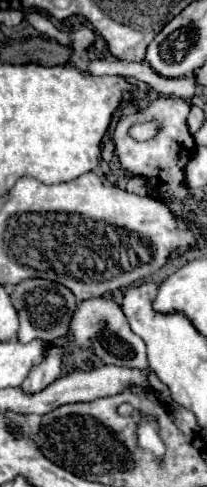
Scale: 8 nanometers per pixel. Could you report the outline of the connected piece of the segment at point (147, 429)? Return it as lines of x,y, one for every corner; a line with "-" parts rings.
145,419
139,429
137,429
137,435
139,435
139,445
147,451
151,451
155,457
163,457
163,441
157,433
157,425
151,421
151,419

